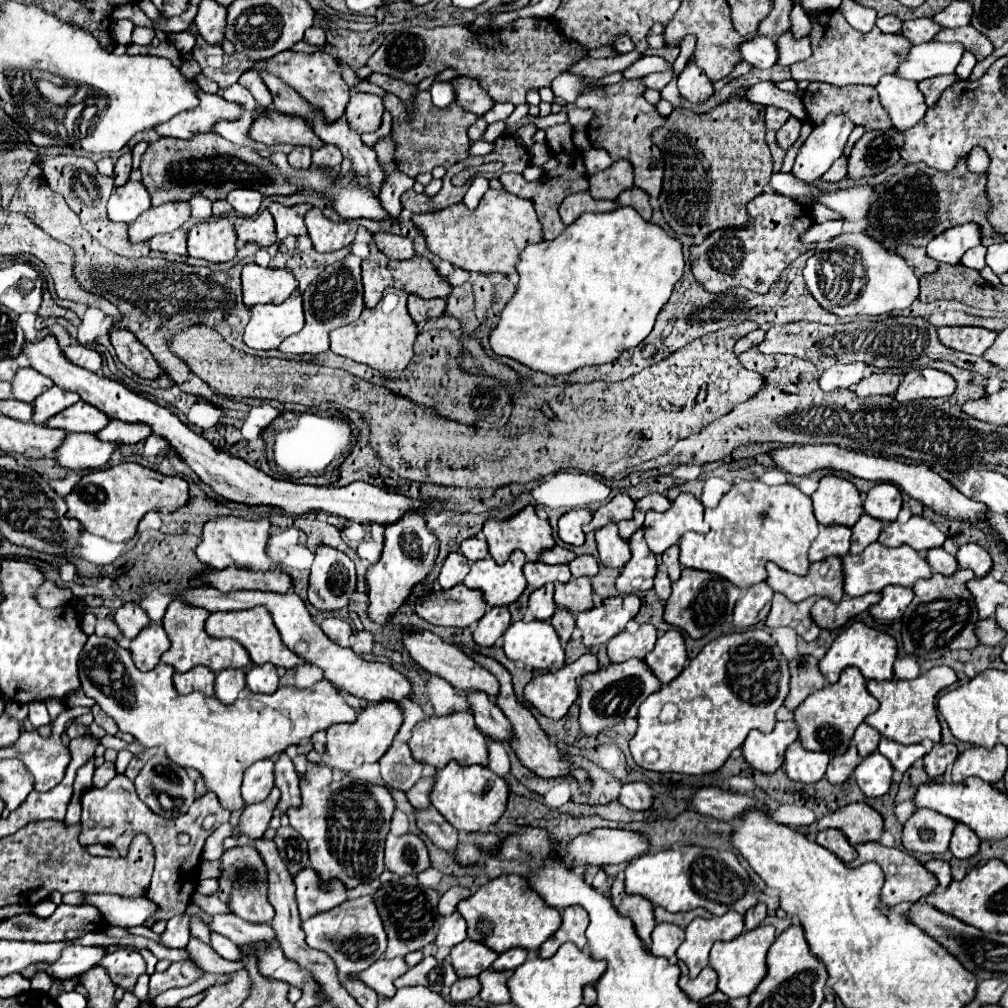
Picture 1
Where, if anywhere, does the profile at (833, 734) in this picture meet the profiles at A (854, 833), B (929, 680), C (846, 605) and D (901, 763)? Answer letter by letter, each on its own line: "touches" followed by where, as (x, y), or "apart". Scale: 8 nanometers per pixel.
A: apart
B: touches (873, 697)
C: apart
D: apart

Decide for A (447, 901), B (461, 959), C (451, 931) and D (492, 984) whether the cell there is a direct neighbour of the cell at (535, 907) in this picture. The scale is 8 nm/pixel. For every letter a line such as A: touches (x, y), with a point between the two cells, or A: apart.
A: touches (463, 899)
B: touches (484, 944)
C: touches (465, 921)
D: apart

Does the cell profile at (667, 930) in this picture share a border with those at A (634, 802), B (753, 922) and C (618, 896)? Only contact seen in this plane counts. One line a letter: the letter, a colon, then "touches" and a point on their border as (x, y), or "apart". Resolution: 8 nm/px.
A: apart
B: apart
C: touches (651, 934)

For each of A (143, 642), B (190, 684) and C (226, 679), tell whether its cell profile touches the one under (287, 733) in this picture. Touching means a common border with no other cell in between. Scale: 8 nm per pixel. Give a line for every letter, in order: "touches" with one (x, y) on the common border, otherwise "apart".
A: touches (138, 666)
B: touches (188, 693)
C: touches (223, 702)

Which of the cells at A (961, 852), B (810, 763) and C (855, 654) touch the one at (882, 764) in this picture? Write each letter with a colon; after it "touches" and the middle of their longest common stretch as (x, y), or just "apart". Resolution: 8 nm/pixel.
A: apart
B: apart
C: apart

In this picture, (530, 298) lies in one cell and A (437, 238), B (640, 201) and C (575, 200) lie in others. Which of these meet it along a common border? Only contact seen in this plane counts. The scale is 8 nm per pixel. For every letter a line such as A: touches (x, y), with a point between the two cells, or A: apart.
A: touches (523, 250)
B: touches (636, 211)
C: touches (593, 212)

